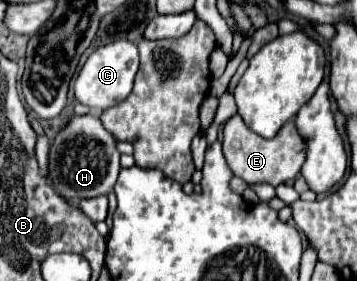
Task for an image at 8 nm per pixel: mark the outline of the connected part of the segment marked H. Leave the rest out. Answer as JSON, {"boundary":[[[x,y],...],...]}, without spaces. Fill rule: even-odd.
{"boundary":[[[85,114],[73,116],[59,130],[49,148],[49,184],[65,200],[83,200],[79,202],[79,206],[93,222],[103,222],[107,218],[109,202],[103,194],[109,194],[113,190],[113,184],[117,182],[117,174],[121,170],[121,152],[115,146],[117,140],[103,128],[101,120],[95,114]]]}

